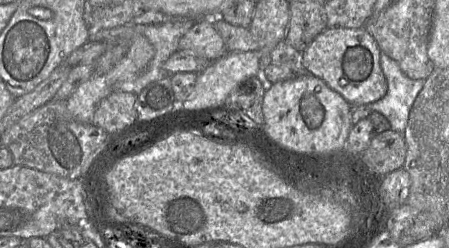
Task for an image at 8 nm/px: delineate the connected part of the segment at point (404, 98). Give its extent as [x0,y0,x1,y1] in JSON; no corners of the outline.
[368,52,425,134]

